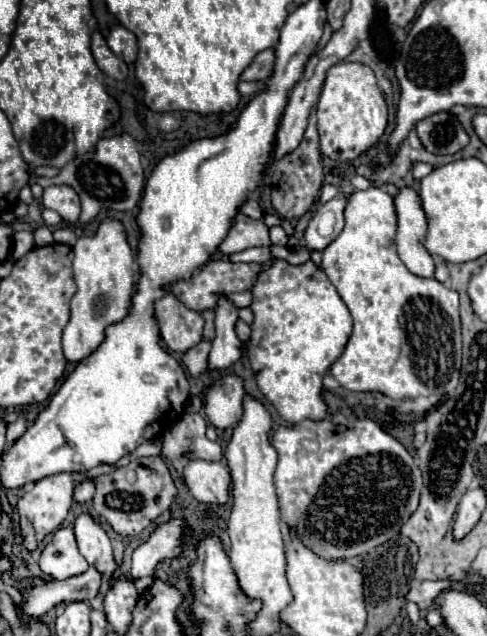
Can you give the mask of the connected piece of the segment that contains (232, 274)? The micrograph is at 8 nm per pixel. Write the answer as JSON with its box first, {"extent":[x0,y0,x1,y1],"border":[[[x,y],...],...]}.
{"extent":[171,260,261,312],"border":[[[211,260],[207,262],[203,268],[199,268],[197,272],[193,272],[193,276],[189,280],[179,280],[171,286],[171,292],[191,310],[203,312],[203,310],[213,310],[217,306],[217,300],[221,294],[225,294],[229,300],[233,300],[233,304],[237,308],[245,308],[251,304],[251,288],[255,284],[257,274],[261,272],[259,264],[233,264],[233,262],[225,262],[225,260]]]}

